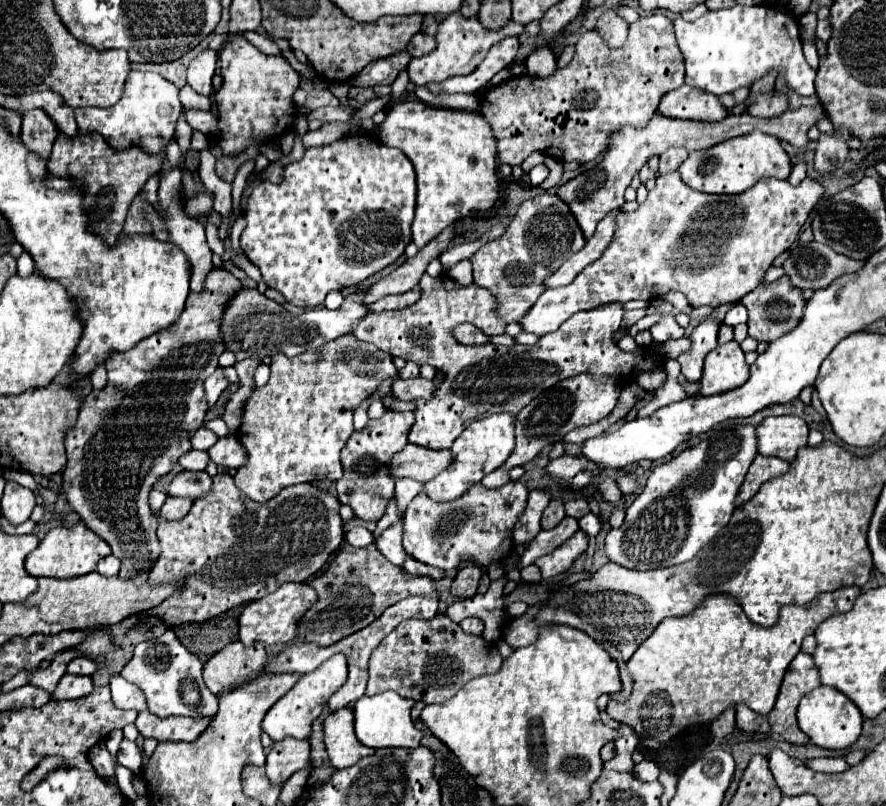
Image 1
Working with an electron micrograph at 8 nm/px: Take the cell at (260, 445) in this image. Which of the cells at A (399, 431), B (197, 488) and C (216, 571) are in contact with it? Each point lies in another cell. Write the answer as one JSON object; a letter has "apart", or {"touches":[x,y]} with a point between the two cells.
{"A":{"touches":[340,453]},"B":"apart","C":{"touches":[269,498]}}

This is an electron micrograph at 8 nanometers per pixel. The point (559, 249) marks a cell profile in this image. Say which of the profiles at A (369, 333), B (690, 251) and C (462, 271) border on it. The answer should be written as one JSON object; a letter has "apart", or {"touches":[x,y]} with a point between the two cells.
{"A":{"touches":[489,291]},"B":{"touches":[531,306]},"C":{"touches":[472,270]}}

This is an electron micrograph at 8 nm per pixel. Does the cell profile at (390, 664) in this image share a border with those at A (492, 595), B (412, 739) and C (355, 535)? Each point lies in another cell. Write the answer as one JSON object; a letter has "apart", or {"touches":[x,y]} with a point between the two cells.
{"A":{"touches":[451,618]},"B":{"touches":[393,691]},"C":"apart"}

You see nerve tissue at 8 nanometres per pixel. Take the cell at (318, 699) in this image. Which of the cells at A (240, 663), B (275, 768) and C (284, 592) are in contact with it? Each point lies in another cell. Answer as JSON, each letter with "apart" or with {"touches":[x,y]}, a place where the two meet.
{"A":"apart","B":{"touches":[291,737]},"C":"apart"}

